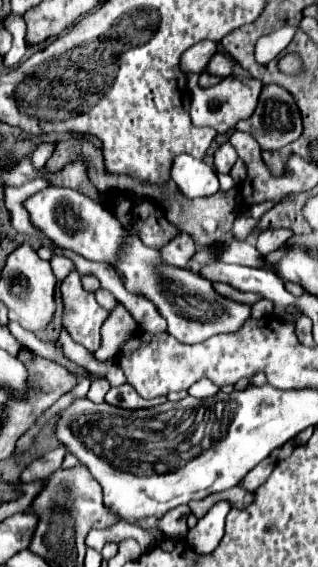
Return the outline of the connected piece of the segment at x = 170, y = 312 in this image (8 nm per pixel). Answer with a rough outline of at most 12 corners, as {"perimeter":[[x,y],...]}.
{"perimeter":[[64,187],[24,205],[58,247],[110,265],[178,341],[250,319],[250,305],[166,265],[108,205]]}

